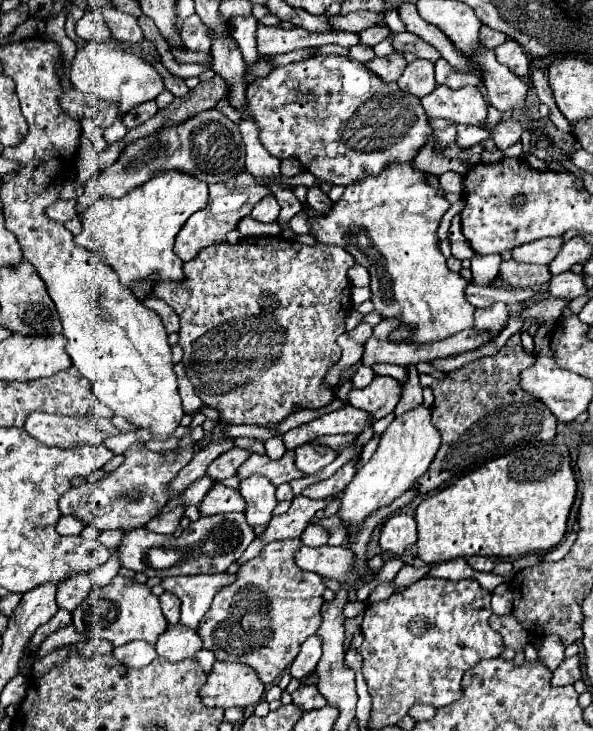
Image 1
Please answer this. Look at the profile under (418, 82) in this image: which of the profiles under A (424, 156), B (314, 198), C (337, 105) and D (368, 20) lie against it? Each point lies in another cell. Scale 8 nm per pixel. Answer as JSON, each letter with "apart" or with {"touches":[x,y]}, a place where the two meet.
{"A":"apart","B":"apart","C":{"touches":[406,91]},"D":"apart"}

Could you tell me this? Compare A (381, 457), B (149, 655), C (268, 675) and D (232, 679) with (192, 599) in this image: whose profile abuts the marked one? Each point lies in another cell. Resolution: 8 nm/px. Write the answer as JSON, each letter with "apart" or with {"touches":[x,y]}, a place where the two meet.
{"A":"apart","B":"apart","C":{"touches":[212,599]},"D":"apart"}

